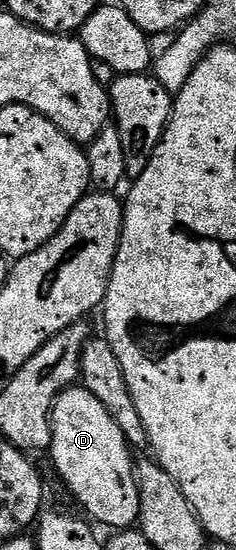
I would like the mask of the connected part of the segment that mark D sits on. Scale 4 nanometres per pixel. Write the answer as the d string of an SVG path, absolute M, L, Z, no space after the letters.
M76 384L58 394L51 405L51 462L60 480L67 485L68 492L87 509L86 517L96 518L103 526L112 526L110 529L115 532L134 527L139 521L139 489L135 483L135 462L131 454L132 447L127 445L121 428L117 428L113 416L105 412L93 392Z

